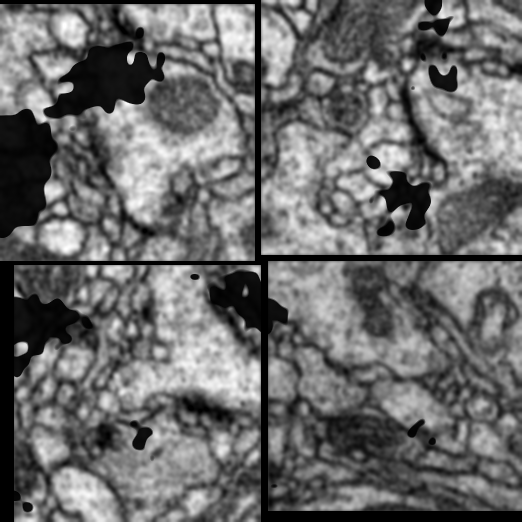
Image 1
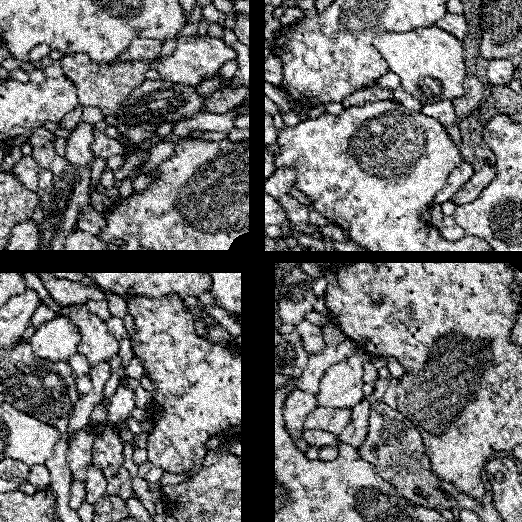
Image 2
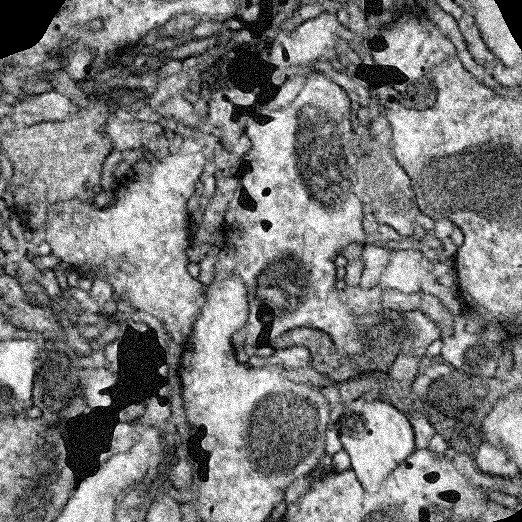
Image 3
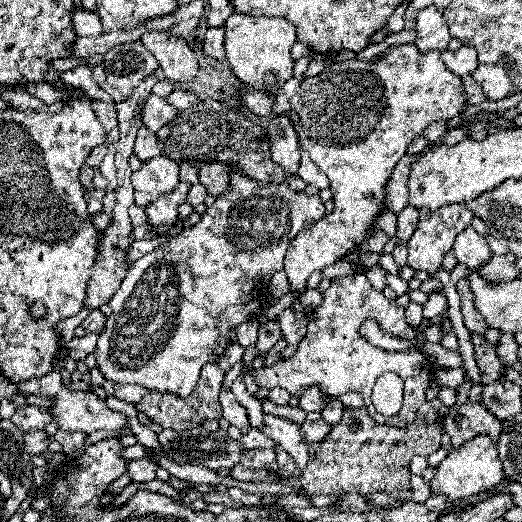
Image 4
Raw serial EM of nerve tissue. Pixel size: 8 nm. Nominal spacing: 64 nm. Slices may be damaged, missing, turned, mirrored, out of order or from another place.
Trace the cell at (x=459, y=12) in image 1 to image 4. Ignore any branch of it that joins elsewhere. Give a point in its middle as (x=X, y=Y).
(x=86, y=24)

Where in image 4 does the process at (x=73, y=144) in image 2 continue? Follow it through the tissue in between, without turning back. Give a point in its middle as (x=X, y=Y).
(x=231, y=411)

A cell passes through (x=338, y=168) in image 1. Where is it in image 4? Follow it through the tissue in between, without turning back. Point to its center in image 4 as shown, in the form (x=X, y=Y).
(x=215, y=177)

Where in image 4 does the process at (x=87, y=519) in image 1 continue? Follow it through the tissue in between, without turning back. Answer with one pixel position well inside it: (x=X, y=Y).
(x=475, y=468)

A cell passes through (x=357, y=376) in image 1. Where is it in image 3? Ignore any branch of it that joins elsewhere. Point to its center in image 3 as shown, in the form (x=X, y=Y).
(x=286, y=95)

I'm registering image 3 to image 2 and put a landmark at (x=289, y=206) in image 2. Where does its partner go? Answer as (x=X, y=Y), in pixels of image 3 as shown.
(x=183, y=490)

